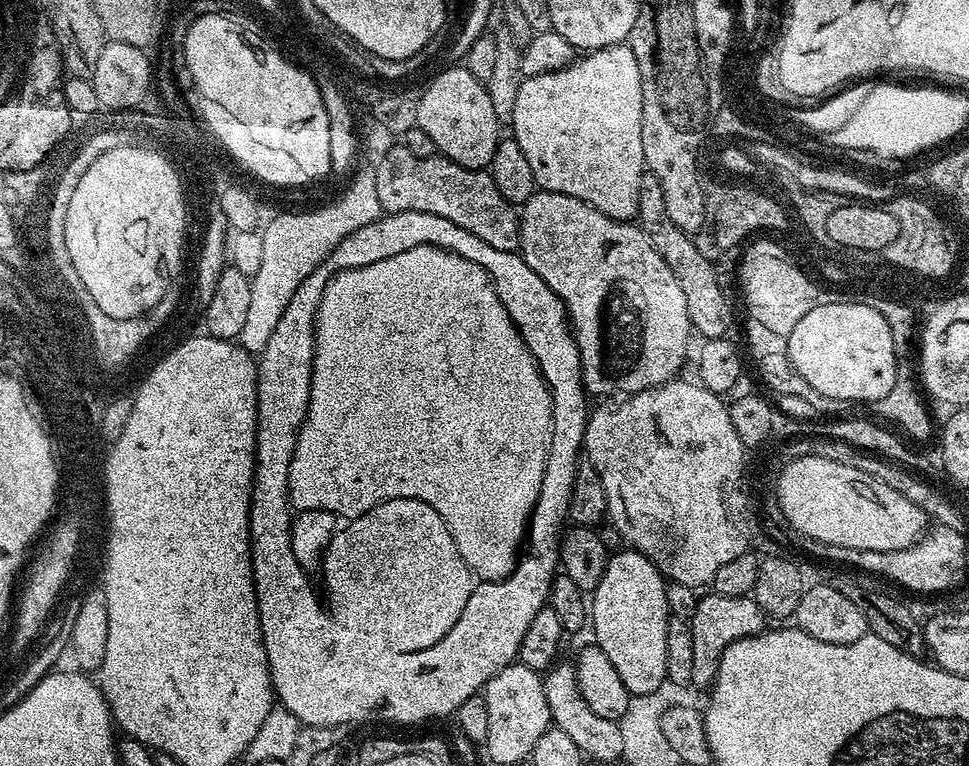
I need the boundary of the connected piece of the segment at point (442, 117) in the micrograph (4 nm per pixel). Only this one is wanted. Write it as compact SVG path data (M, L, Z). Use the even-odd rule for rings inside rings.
M462 66L440 76L440 80L430 82L430 90L419 103L416 127L430 134L439 155L467 168L487 169L502 139L502 121L494 114L485 81L474 78L474 74Z

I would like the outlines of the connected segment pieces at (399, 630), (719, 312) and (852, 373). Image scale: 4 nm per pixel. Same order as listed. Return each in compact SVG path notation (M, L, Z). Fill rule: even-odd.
M422 210L384 212L374 222L360 227L359 230L354 230L354 234L346 234L346 238L342 238L342 242L338 242L338 246L334 246L334 250L330 250L326 262L322 262L322 266L317 266L299 284L298 290L294 290L294 294L290 297L286 310L282 310L282 318L278 318L278 326L274 326L274 334L270 334L270 342L266 342L266 346L258 354L258 363L256 365L256 469L252 479L248 538L252 553L252 585L256 587L256 609L260 615L260 629L262 630L262 638L266 646L268 669L272 675L272 691L275 699L279 703L284 704L286 710L290 710L290 714L294 714L294 718L300 720L301 725L308 726L308 724L313 724L316 728L336 728L339 724L360 726L364 724L360 716L371 717L372 712L380 712L380 708L384 708L384 700L386 700L386 714L412 712L412 726L419 725L423 720L432 720L435 716L451 717L458 710L458 706L462 706L462 702L466 702L466 698L477 695L484 685L487 684L488 680L494 678L494 674L501 672L506 665L513 663L519 657L522 638L525 637L526 630L530 627L530 622L534 622L534 616L538 614L538 610L542 610L548 604L548 595L552 589L552 582L556 579L560 568L560 542L564 538L566 525L569 523L568 511L570 510L570 498L574 494L574 478L582 459L584 431L590 419L588 403L590 403L590 397L584 390L578 346L576 345L576 339L572 337L572 330L568 323L568 311L564 308L562 298L558 298L558 294L554 294L554 290L550 290L550 286L546 286L546 282L542 282L542 278L538 278L538 274L534 274L534 270L530 270L530 266L526 266L526 262L520 257L519 251L507 252L506 250L498 250L495 246L489 246L487 242L482 242L482 238L477 238L476 235L470 234L470 230L462 230L462 226L456 225L455 222L449 222L447 218L438 218L438 214L422 214ZM414 246L434 246L435 248L458 254L462 258L470 258L470 262L482 266L482 270L486 270L486 274L491 278L502 306L506 306L506 314L510 314L510 318L522 338L522 342L526 342L530 354L534 357L536 363L540 365L540 373L543 374L544 381L548 383L548 389L552 395L552 437L550 438L550 450L546 458L546 474L542 474L542 490L538 490L538 502L534 506L531 518L528 520L526 551L516 561L516 569L505 580L477 583L477 588L472 592L474 573L468 567L468 563L462 558L462 554L458 554L458 546L454 546L454 538L450 538L450 536L396 536L396 532L400 532L400 528L396 528L396 520L392 520L392 516L388 516L388 520L376 520L376 524L380 524L380 532L376 532L376 536L380 536L380 544L376 544L374 534L364 532L364 528L368 528L368 516L362 514L351 519L347 523L349 524L348 526L344 527L343 525L335 533L324 553L322 571L324 570L324 588L328 591L328 612L326 612L320 607L319 602L316 601L315 594L312 593L311 586L308 585L309 573L299 564L294 556L294 550L291 549L294 512L288 502L290 458L294 458L294 446L296 445L300 428L304 425L304 419L308 413L308 403L310 402L310 378L312 377L318 306L322 302L322 290L326 290L326 286L330 282L330 278L334 278L334 274L338 274L342 270L354 270L358 266L370 266L370 262L378 262L382 258L394 258L394 254L402 254L402 250L414 250ZM384 536L396 536L396 544L384 544L382 542ZM408 699L412 700L412 708L406 708Z
M645 174L640 183L636 216L638 227L646 233L650 243L658 250L658 254L662 254L666 266L674 270L674 278L678 278L678 286L682 286L682 295L686 298L686 310L690 314L693 329L699 335L701 332L704 340L720 339L718 333L728 325L728 308L725 308L724 300L721 300L708 264L697 255L692 244L676 231L674 222L670 222L670 214L666 214L666 198L662 194L662 186L658 184L658 178L654 178L651 174Z
M855 302L814 306L787 338L790 358L798 374L802 374L818 394L849 402L875 402L894 390L894 338L886 318L870 306Z

